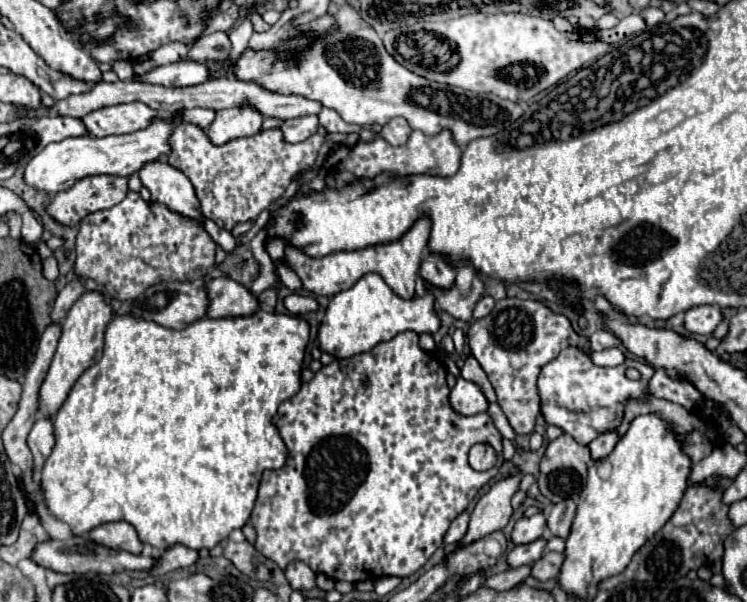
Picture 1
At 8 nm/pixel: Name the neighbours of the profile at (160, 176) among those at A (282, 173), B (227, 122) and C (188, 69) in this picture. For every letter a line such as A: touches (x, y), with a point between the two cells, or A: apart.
A: touches (189, 181)
B: apart
C: apart

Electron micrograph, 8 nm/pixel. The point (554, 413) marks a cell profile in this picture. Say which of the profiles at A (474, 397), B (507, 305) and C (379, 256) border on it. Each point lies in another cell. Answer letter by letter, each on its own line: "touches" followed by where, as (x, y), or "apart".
A: apart
B: touches (548, 363)
C: apart

